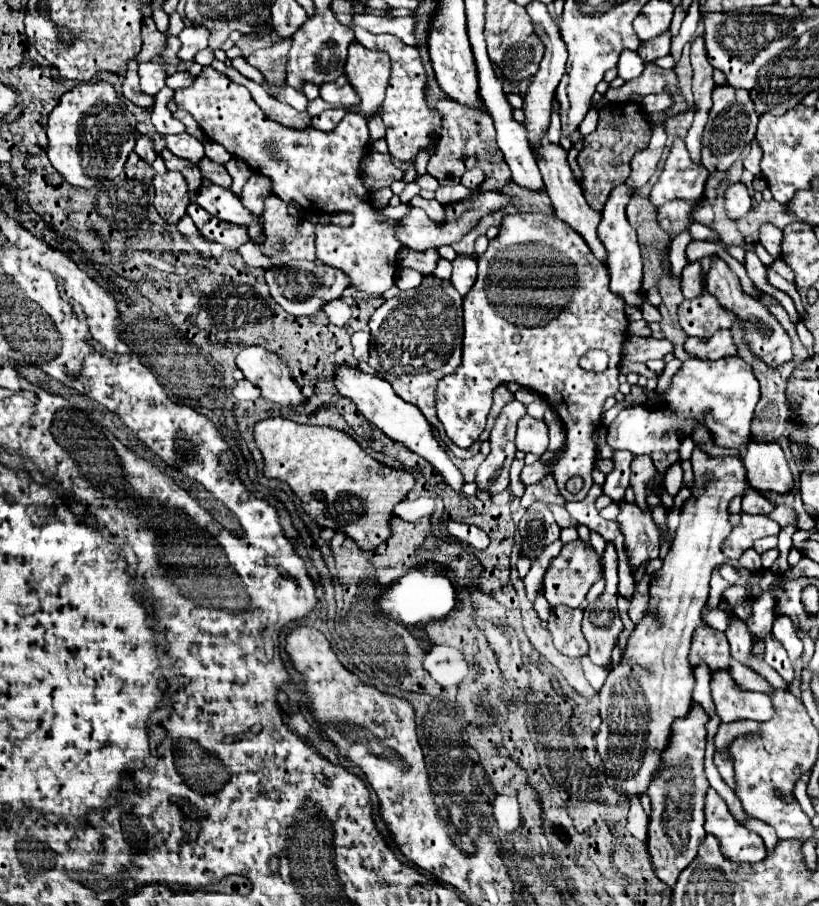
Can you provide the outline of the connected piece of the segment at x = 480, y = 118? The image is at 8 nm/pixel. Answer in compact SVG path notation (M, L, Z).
M453 98L437 100L435 108L441 114L441 130L439 130L437 150L427 164L427 172L435 176L441 186L455 186L459 184L467 168L479 166L487 174L485 184L481 184L481 190L501 190L503 184L511 180L511 172L501 156L501 150L497 148L491 116L481 108L471 108Z

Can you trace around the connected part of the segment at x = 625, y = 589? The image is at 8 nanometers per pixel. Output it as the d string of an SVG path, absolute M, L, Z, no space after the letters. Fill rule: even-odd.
M617 550L617 554L619 554L619 596L623 596L627 602L631 602L631 598L635 594L635 582L631 578L631 570L629 570L631 566L627 564L629 562L627 550L623 550L623 552Z

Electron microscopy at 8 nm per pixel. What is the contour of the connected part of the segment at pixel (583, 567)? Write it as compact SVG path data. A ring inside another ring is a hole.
M577 538L569 544L563 546L561 554L557 558L553 558L549 562L549 568L545 572L545 578L543 578L543 590L545 590L545 598L549 600L551 606L557 606L557 604L565 604L565 606L571 606L571 608L577 608L585 602L585 594L587 590L603 576L603 566L601 566L601 558L597 556L595 548Z

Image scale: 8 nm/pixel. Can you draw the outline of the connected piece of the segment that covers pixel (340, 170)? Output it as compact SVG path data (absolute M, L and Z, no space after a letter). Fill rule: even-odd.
M205 66L191 86L175 92L173 100L181 110L187 110L195 118L209 140L245 160L255 172L269 176L273 180L273 192L281 196L281 200L293 200L305 210L311 208L319 214L353 214L353 240L329 240L327 244L317 244L317 258L323 264L341 268L351 278L351 286L367 294L383 294L395 284L397 252L401 248L397 232L401 230L401 222L393 218L379 220L369 190L363 184L361 162L369 152L371 138L361 114L347 112L331 132L321 132L311 126L303 130L287 128L269 120L245 86L231 82L213 66Z

